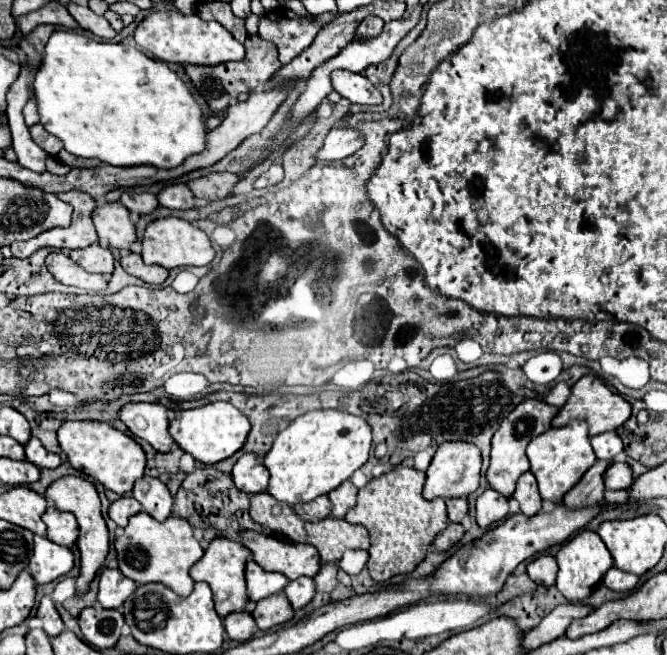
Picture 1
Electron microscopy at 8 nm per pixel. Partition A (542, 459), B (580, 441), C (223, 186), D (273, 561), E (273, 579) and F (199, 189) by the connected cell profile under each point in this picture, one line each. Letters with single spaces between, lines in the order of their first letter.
A B
C F
D
E

